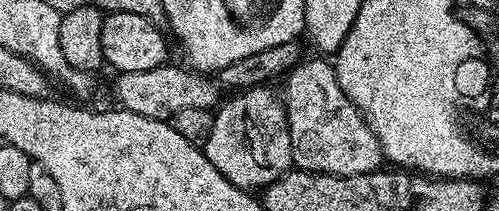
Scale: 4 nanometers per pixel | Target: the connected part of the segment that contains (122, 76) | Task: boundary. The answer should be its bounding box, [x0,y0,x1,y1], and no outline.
[115,62,222,121]

